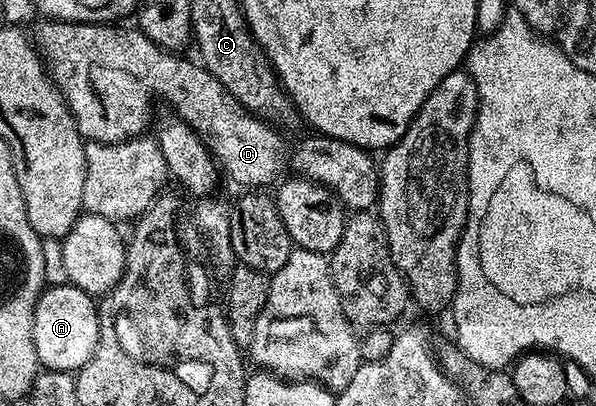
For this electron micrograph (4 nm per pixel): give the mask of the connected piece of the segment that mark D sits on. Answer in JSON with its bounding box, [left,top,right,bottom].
[38,19,286,187]

